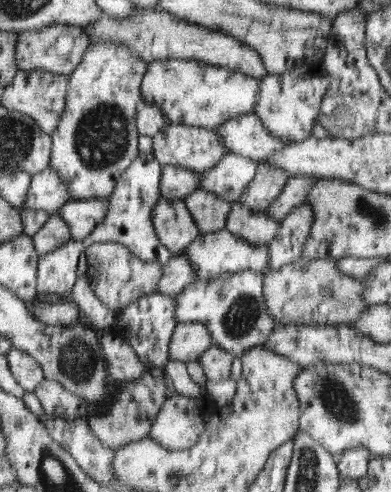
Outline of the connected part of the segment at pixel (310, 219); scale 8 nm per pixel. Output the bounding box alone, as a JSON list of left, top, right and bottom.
[260,204,314,276]

